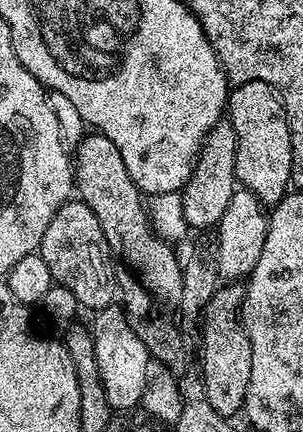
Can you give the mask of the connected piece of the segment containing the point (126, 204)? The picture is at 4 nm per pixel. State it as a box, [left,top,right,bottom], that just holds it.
[73,134,187,373]

